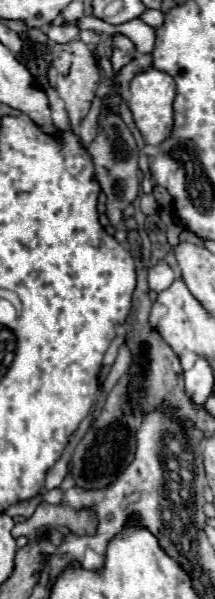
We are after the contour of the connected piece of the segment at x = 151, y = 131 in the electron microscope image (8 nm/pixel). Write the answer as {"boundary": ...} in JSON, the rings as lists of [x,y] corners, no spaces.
{"boundary":[[[154,66],[138,72],[130,80],[130,98],[128,98],[128,108],[132,112],[134,124],[140,130],[142,138],[146,144],[158,146],[172,130],[172,102],[176,96],[176,84],[174,78],[162,70],[156,70]]]}

